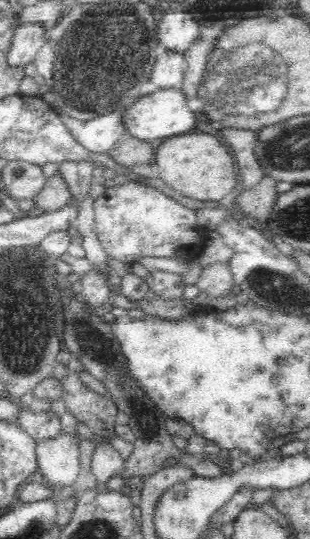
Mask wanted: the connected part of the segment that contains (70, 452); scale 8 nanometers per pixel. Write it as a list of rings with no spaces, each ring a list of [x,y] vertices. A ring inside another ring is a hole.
[[[62,431],[54,439],[37,443],[37,478],[50,487],[72,486],[79,475],[79,442],[83,439]]]

